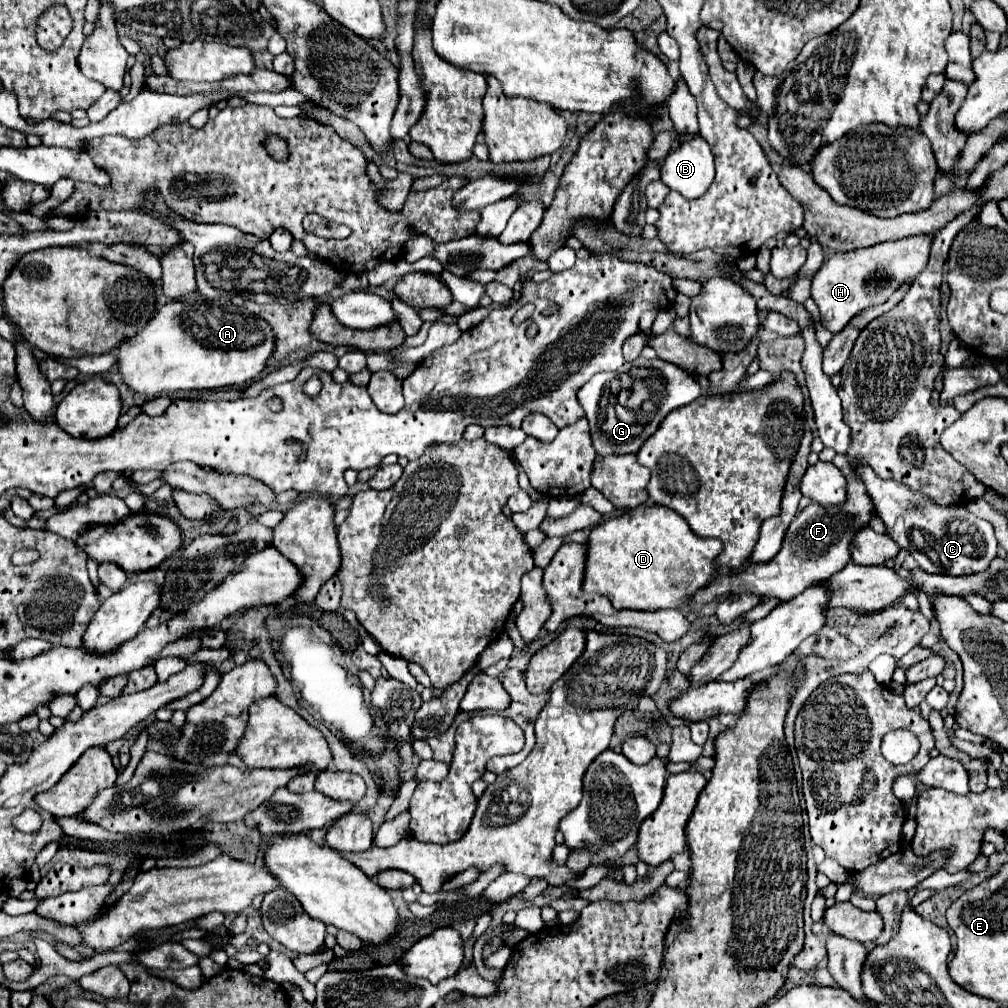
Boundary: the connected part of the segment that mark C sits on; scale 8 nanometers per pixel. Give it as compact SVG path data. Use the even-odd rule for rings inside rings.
M867 464L859 465L857 473L891 540L895 540L901 550L907 548L925 572L949 576L983 572L987 562L997 556L997 540L991 524L975 518L965 506L939 506L933 498L911 490L907 484L879 478Z

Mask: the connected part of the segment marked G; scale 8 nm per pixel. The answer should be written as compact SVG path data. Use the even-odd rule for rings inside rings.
M635 360L629 362L625 368L617 370L617 372L599 372L595 374L579 392L577 392L577 400L585 410L585 416L589 420L591 426L591 436L593 436L593 444L597 454L605 456L605 454L627 454L627 452L639 452L639 448L643 446L643 442L659 428L659 424L663 422L663 418L673 412L675 408L687 406L693 400L697 400L701 396L701 386L695 382L693 374L683 372L681 368L675 368L675 364L667 364L661 360ZM631 368L645 368L643 380L637 382L637 386L633 386L633 394L637 394L637 388L641 386L647 388L643 394L643 400L639 404L633 406L619 406L617 396L613 392L613 378L617 378L623 372L631 372Z

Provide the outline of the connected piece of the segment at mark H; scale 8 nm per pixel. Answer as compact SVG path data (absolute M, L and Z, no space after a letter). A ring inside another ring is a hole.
M919 234L903 240L887 240L855 252L833 254L831 258L827 258L817 270L811 286L811 298L819 306L819 318L823 322L821 326L831 334L837 334L861 310L883 304L891 296L891 292L895 292L907 278L923 272L929 262L931 242L933 234ZM881 270L885 272L885 278L879 276Z

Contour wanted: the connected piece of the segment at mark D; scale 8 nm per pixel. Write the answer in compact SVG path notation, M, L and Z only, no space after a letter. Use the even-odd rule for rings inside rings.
M641 504L589 532L583 590L607 596L617 610L685 610L691 594L715 578L713 560L721 550L721 540L695 536L687 520L675 510Z

